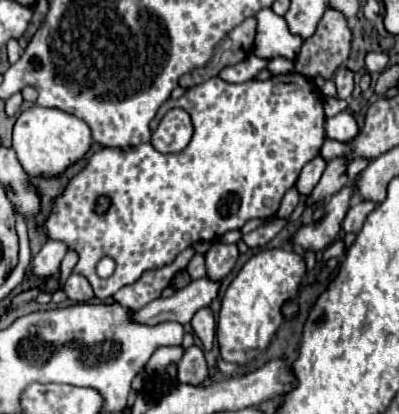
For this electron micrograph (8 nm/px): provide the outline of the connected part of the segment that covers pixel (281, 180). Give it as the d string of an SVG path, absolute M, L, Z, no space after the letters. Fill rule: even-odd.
M289 72L289 74L279 74L279 76L271 76L269 80L261 82L261 80L249 80L249 82L241 82L241 84L229 84L229 82L223 82L221 78L209 78L205 84L197 84L193 88L187 90L185 96L181 96L179 100L173 100L169 98L157 112L157 116L153 118L151 122L151 130L157 128L161 116L165 112L169 112L171 108L179 106L183 110L187 110L191 114L191 120L193 120L193 138L191 138L191 144L179 152L179 154L161 154L153 148L151 142L143 142L135 148L101 148L99 152L95 152L91 158L89 158L89 164L69 182L69 186L65 188L63 196L55 202L55 214L47 220L47 234L51 240L63 240L71 250L77 250L79 252L79 262L77 266L73 268L73 272L79 272L83 274L91 286L93 286L93 292L99 300L107 300L111 298L121 286L127 286L127 284L133 284L145 270L153 270L153 268L161 268L165 264L171 264L177 256L177 252L189 248L193 242L197 240L207 240L207 242L217 242L225 232L229 230L241 230L241 226L251 220L251 218L269 218L277 212L279 208L279 202L281 202L281 196L297 182L297 176L301 172L301 168L311 162L313 158L319 156L319 150L321 150L321 144L325 142L325 112L323 112L323 96L321 92L317 90L313 78L307 78L303 74L297 74L297 72ZM101 194L107 194L111 198L111 208L109 208L109 214L105 216L99 216L93 212L93 206L95 206L95 198L101 196ZM101 256L111 256L117 264L115 272L111 278L99 278L97 272L95 272L95 264Z

